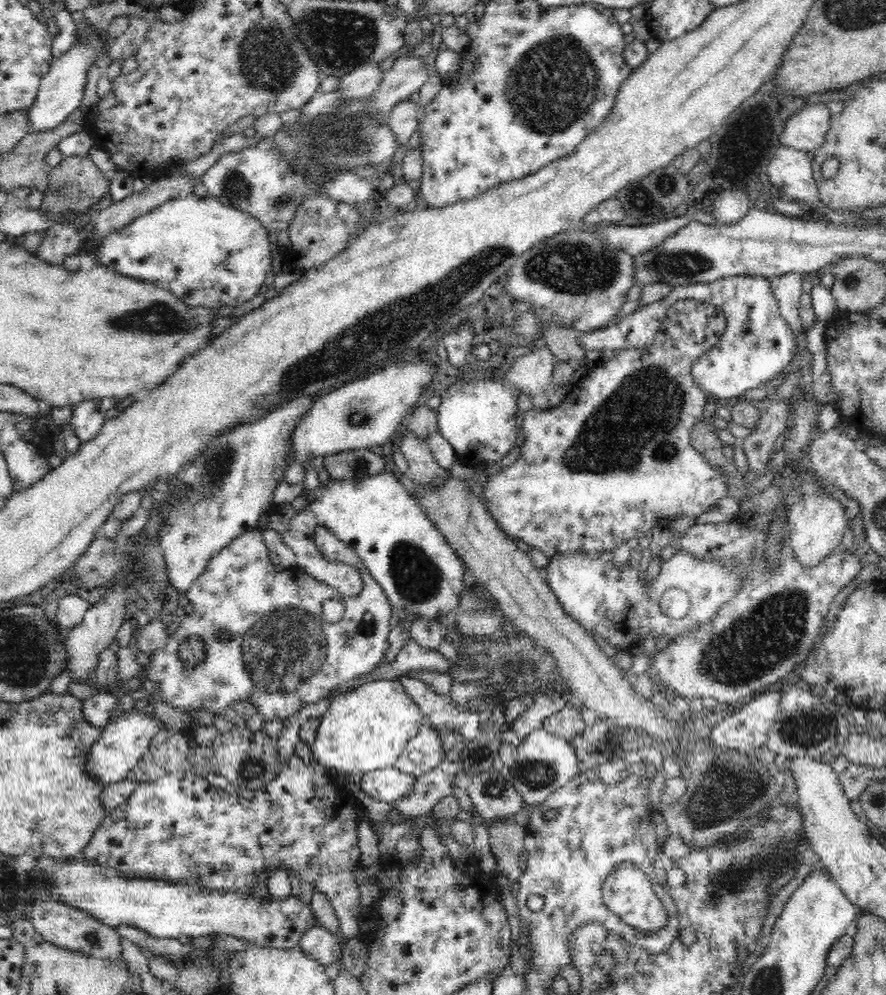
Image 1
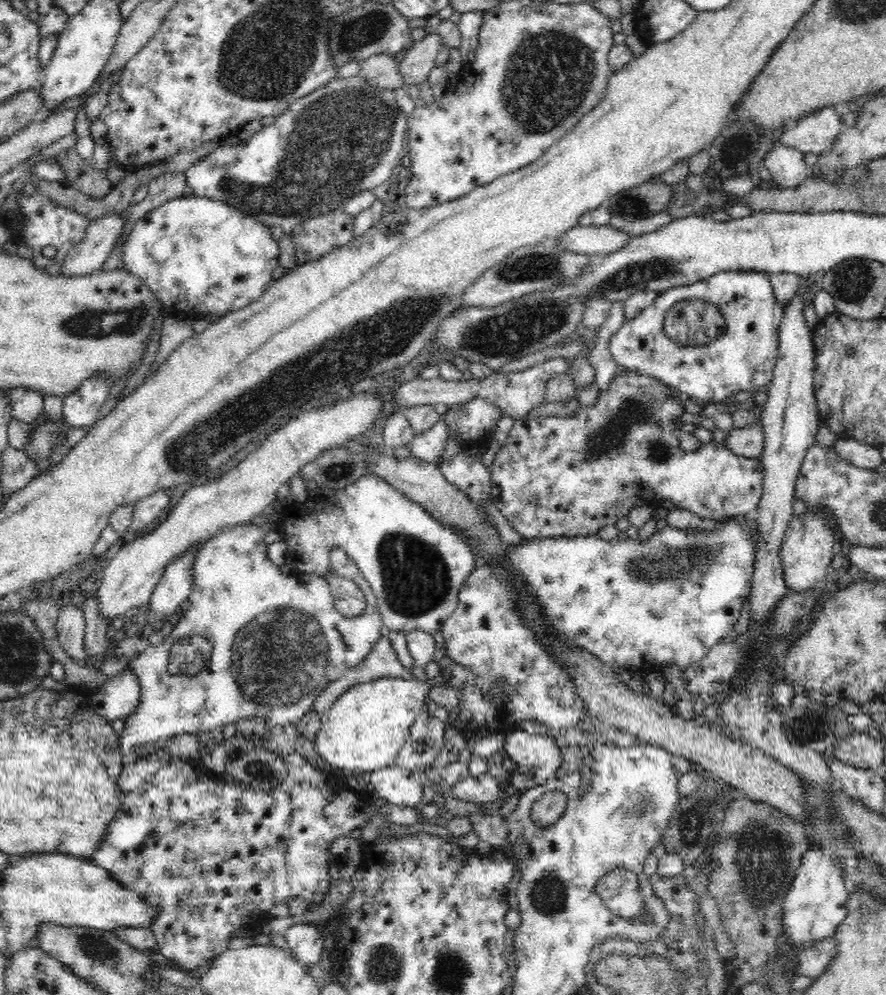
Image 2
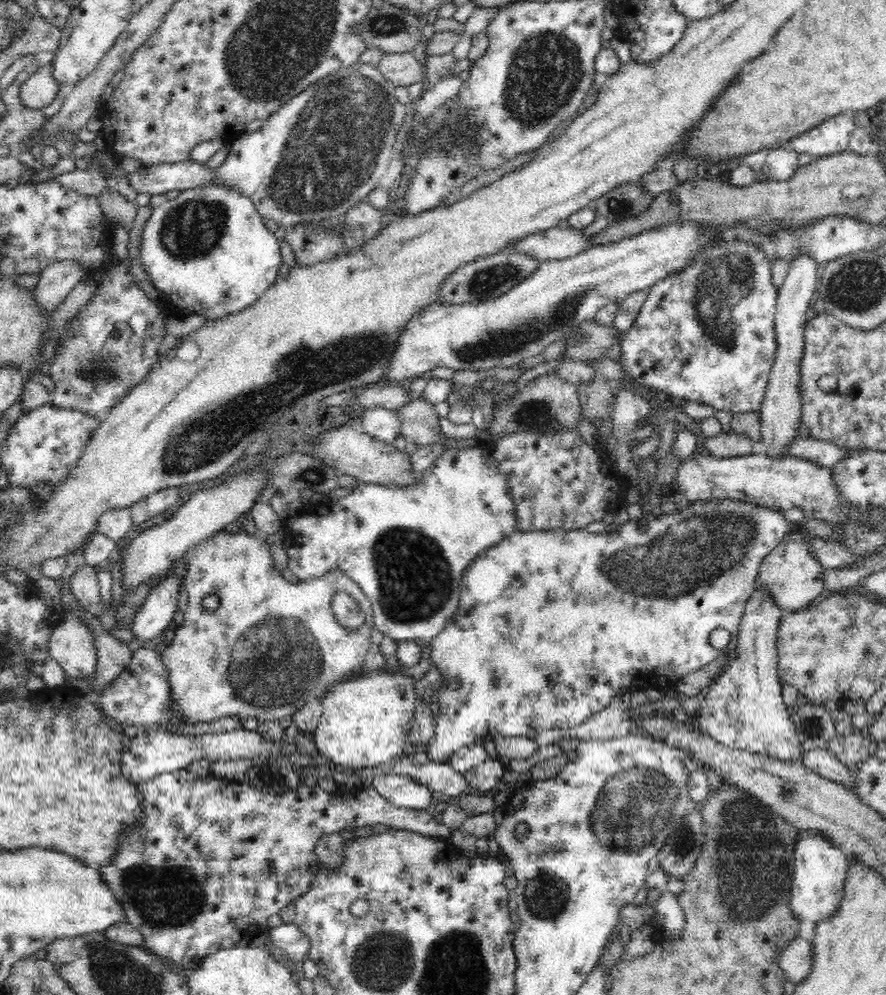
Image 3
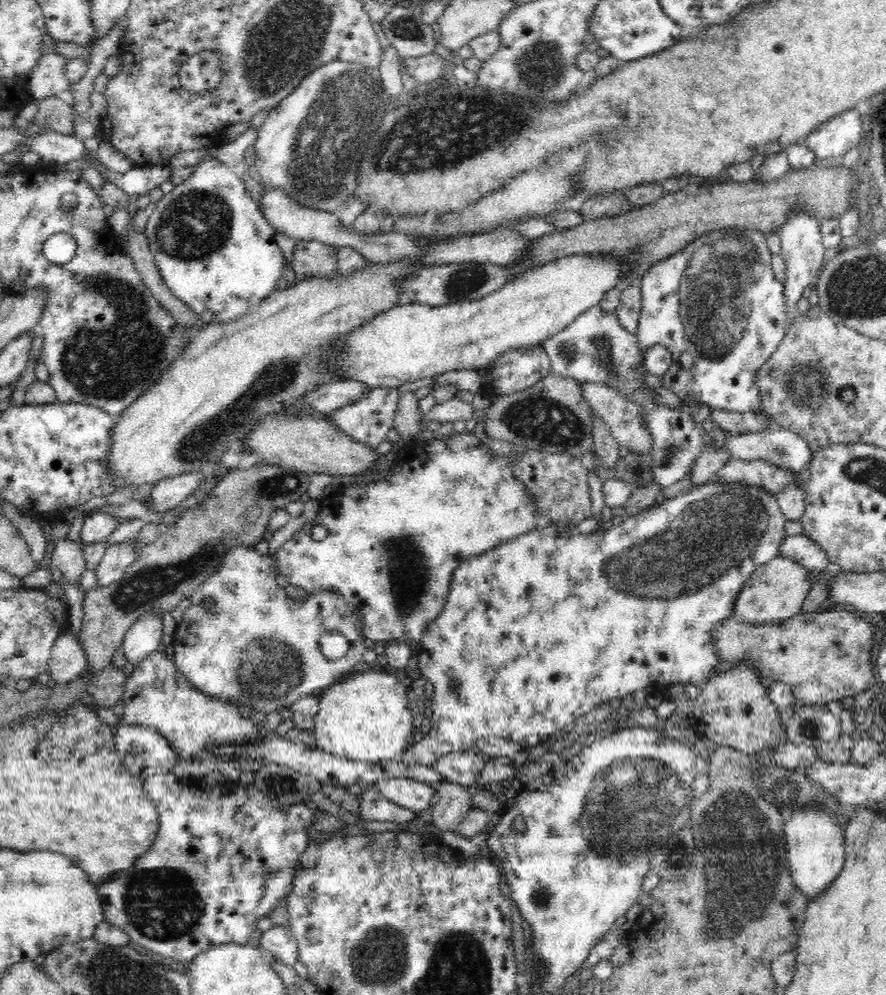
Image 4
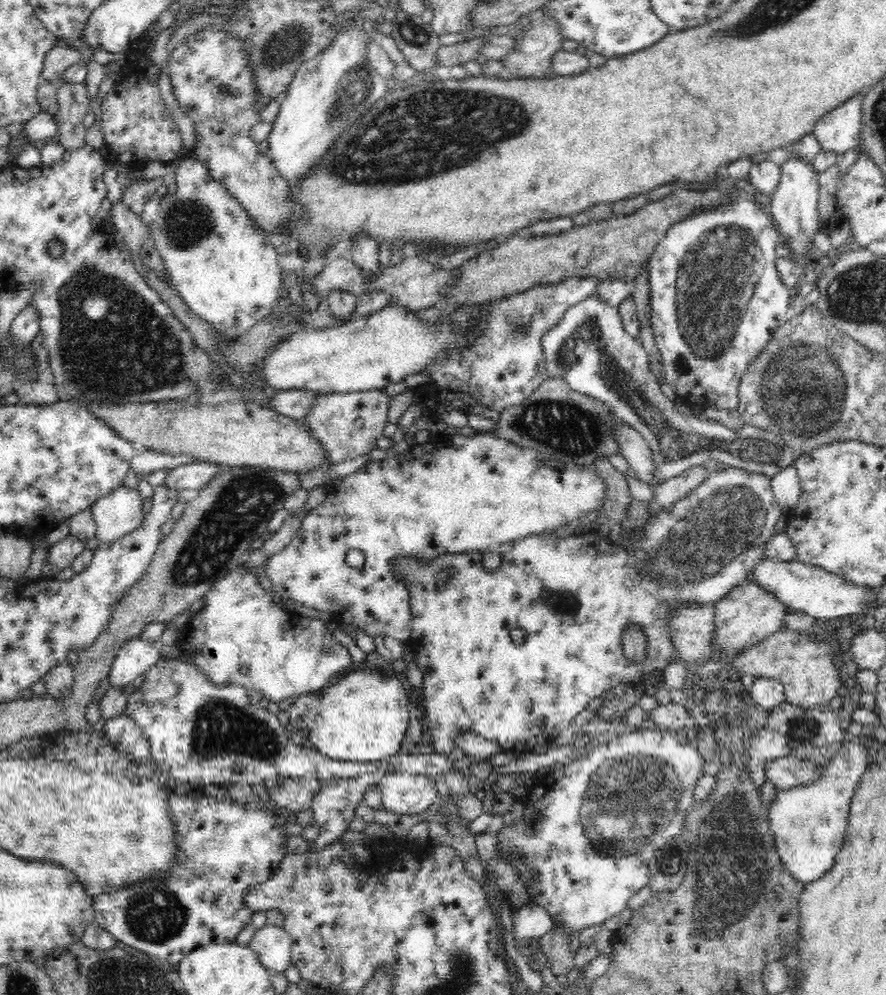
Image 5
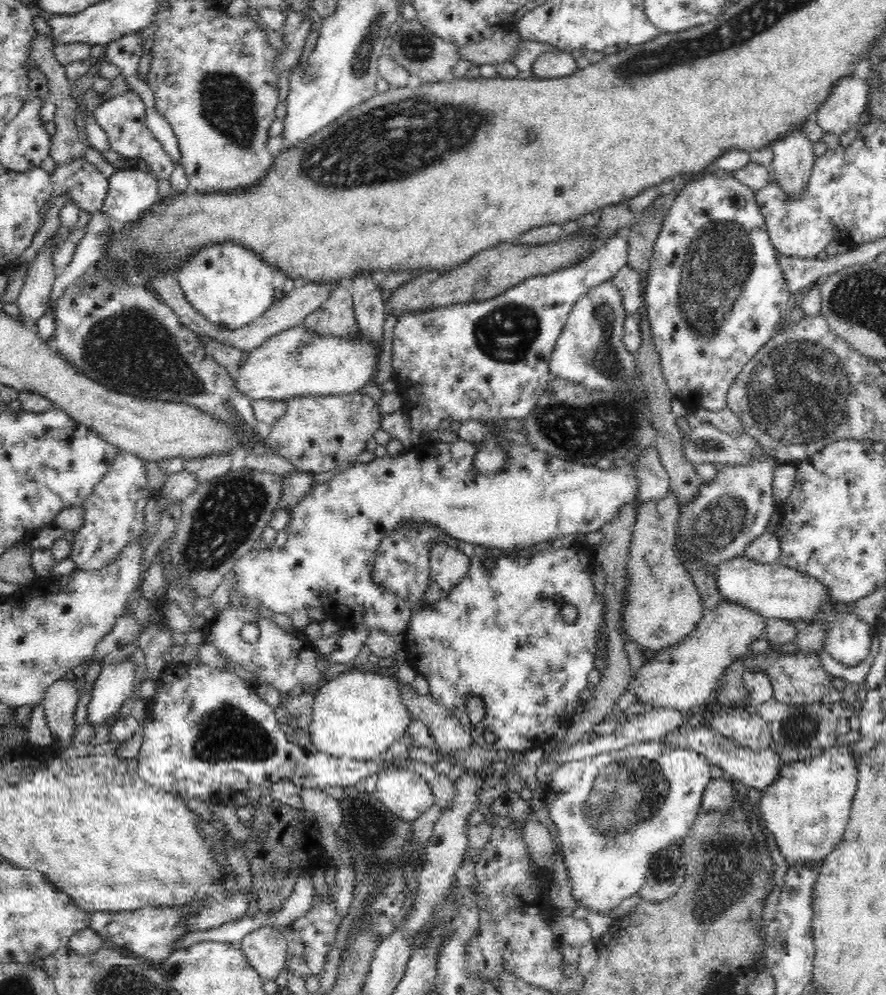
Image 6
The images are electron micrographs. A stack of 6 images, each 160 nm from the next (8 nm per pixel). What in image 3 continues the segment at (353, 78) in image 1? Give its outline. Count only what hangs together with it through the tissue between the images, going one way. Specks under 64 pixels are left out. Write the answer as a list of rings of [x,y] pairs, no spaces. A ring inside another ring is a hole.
[[[385,53],[377,69],[381,74],[394,83],[394,86],[410,86],[415,82],[425,80],[424,69],[413,53]]]

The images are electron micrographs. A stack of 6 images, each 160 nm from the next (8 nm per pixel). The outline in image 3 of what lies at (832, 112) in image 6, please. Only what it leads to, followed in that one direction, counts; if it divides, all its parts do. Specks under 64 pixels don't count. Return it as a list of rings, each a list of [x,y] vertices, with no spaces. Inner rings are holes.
[[[849,112],[838,114],[824,120],[816,128],[794,136],[787,146],[797,153],[805,152],[815,158],[844,153],[854,127],[854,118]]]

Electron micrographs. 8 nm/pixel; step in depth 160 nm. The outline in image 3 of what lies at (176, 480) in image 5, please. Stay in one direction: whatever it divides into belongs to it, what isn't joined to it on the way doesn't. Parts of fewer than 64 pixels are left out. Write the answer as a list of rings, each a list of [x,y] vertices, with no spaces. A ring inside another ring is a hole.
[[[168,487],[152,493],[149,497],[131,506],[131,520],[136,525],[142,524],[164,513],[170,506],[178,502],[178,498],[180,498],[178,487]]]

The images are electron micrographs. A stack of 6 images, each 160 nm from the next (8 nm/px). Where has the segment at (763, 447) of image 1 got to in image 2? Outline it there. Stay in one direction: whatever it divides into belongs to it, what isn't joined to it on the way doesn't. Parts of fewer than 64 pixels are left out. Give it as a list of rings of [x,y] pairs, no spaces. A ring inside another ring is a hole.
[[[759,422],[744,428],[734,426],[727,432],[724,446],[738,456],[758,459],[763,451],[763,440],[763,428],[761,422]]]

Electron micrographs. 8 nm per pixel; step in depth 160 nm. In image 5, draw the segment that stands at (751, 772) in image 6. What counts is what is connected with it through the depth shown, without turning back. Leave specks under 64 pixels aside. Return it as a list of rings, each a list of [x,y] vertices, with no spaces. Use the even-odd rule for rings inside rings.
[[[790,755],[774,758],[772,762],[766,763],[764,772],[766,779],[774,785],[776,791],[812,784],[821,775],[816,770],[816,764],[798,760]]]

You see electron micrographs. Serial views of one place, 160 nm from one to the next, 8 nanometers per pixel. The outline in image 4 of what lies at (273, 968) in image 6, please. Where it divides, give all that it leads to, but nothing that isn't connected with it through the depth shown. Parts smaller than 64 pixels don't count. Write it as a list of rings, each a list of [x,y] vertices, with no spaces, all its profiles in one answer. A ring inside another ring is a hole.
[[[288,925],[273,926],[263,932],[258,947],[267,959],[277,958],[289,966],[299,960],[298,945]]]

